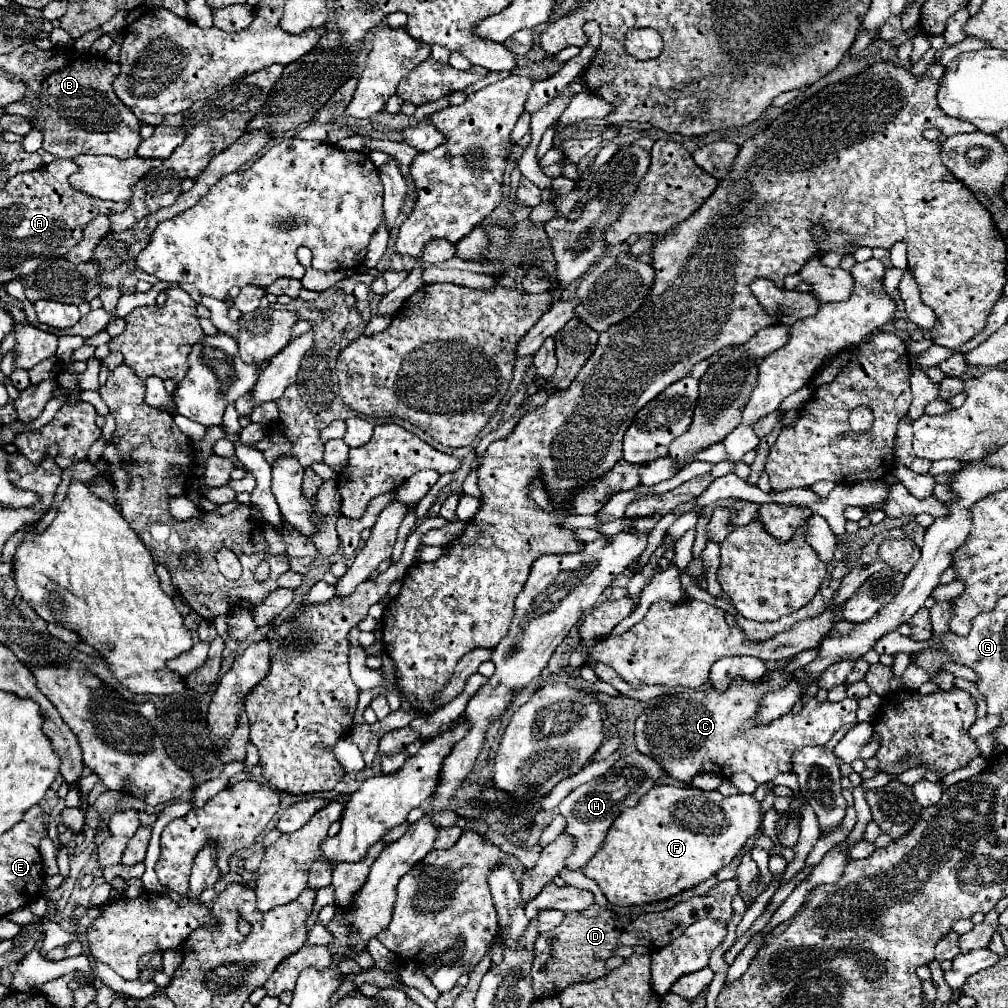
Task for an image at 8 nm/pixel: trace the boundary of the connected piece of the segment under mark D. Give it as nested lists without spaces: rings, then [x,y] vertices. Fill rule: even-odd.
[[[721,881],[713,891],[705,897],[693,897],[689,901],[677,903],[673,909],[661,911],[661,913],[647,913],[639,917],[621,915],[615,911],[605,911],[599,905],[591,905],[583,913],[567,913],[563,923],[549,931],[541,933],[535,943],[535,963],[531,969],[533,977],[533,991],[537,999],[543,997],[555,997],[559,995],[567,985],[579,983],[579,981],[595,981],[607,975],[607,959],[615,953],[621,945],[643,945],[649,951],[661,949],[681,937],[681,933],[693,925],[699,919],[723,919],[731,921],[733,909],[731,899],[737,891],[737,881]]]

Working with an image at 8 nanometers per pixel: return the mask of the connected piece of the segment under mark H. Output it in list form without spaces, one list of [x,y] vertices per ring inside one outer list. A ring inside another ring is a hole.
[[[633,751],[623,755],[605,775],[573,789],[559,805],[559,813],[567,819],[563,833],[575,839],[575,849],[565,859],[565,867],[571,871],[581,871],[583,865],[603,847],[605,835],[611,823],[621,815],[621,811],[627,807],[635,807],[639,799],[663,777],[667,777],[667,773],[657,761],[653,761],[649,755]]]

